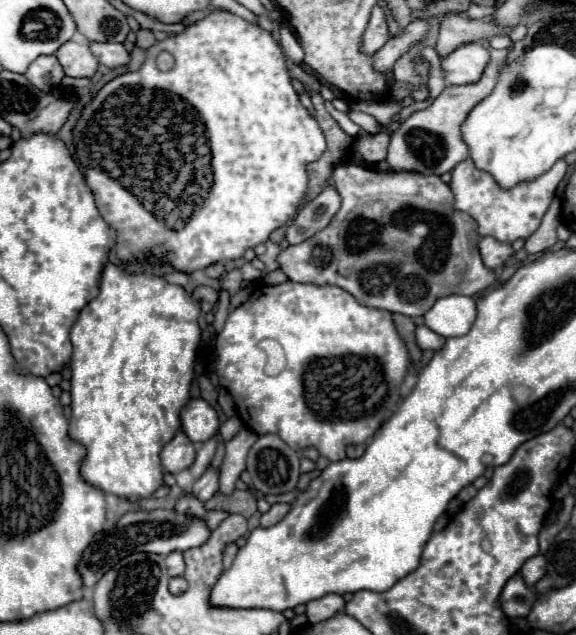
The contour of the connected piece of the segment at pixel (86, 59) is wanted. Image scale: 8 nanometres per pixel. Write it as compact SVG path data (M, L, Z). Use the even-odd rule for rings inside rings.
M74 40L62 44L56 52L56 58L64 68L64 74L72 78L82 78L82 76L90 78L98 68L98 60L92 56L90 46Z

